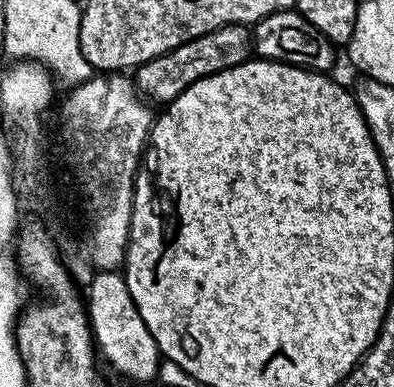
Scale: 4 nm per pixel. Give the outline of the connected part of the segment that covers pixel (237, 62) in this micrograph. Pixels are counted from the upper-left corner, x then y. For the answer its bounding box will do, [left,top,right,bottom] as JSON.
[132,24,252,101]

